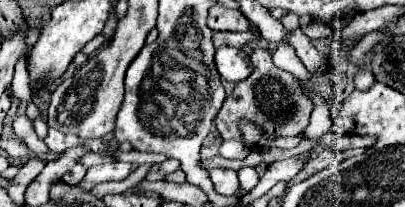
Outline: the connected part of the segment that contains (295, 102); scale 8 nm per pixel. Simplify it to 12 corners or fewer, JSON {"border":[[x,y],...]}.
{"border":[[251,54],[215,128],[241,140],[239,120],[267,136],[301,136],[313,100],[293,74]]}

